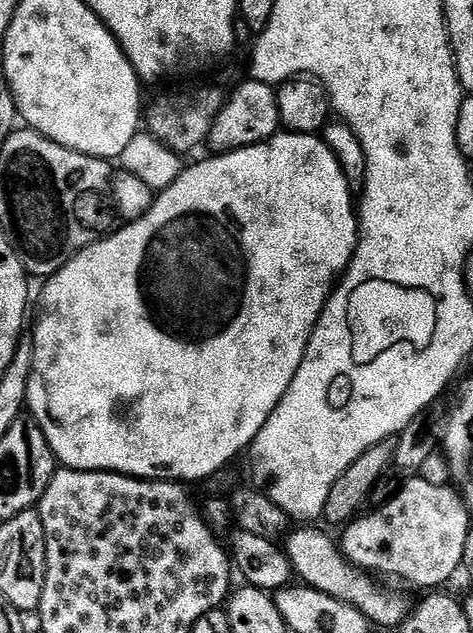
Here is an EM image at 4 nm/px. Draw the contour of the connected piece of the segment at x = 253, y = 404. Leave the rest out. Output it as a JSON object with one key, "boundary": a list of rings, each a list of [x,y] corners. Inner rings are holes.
{"boundary":[[[286,132],[271,136],[263,144],[253,144],[247,148],[238,148],[234,152],[214,154],[211,160],[202,160],[199,164],[183,167],[180,178],[172,182],[163,192],[157,193],[151,208],[138,220],[129,221],[124,227],[119,227],[113,234],[88,245],[83,252],[77,252],[55,276],[49,277],[42,288],[42,305],[38,308],[38,325],[32,329],[34,337],[34,361],[32,362],[32,374],[28,382],[29,415],[37,420],[40,430],[44,430],[44,438],[48,438],[48,446],[54,451],[54,459],[61,467],[75,468],[77,472],[121,472],[123,476],[132,476],[140,480],[168,480],[171,482],[187,482],[186,480],[206,480],[214,476],[229,460],[234,460],[238,455],[245,453],[253,444],[256,434],[268,422],[272,410],[284,398],[288,386],[292,386],[292,378],[296,378],[296,370],[300,370],[300,362],[306,353],[308,342],[312,338],[314,328],[326,309],[326,302],[330,299],[331,292],[336,287],[336,281],[350,265],[354,251],[358,245],[360,231],[360,216],[356,211],[356,200],[350,197],[352,186],[340,166],[340,162],[328,150],[328,146],[317,135],[303,134],[300,132]]]}

